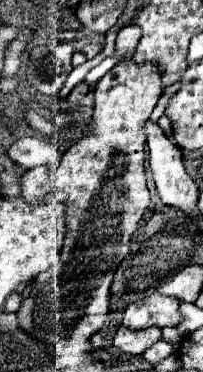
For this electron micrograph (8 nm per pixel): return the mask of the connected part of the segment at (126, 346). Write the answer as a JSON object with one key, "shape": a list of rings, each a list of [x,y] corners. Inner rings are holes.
{"shape":[[[121,326],[113,338],[113,346],[127,354],[143,354],[149,346],[161,340],[161,328],[145,328],[145,330],[129,330]]]}

